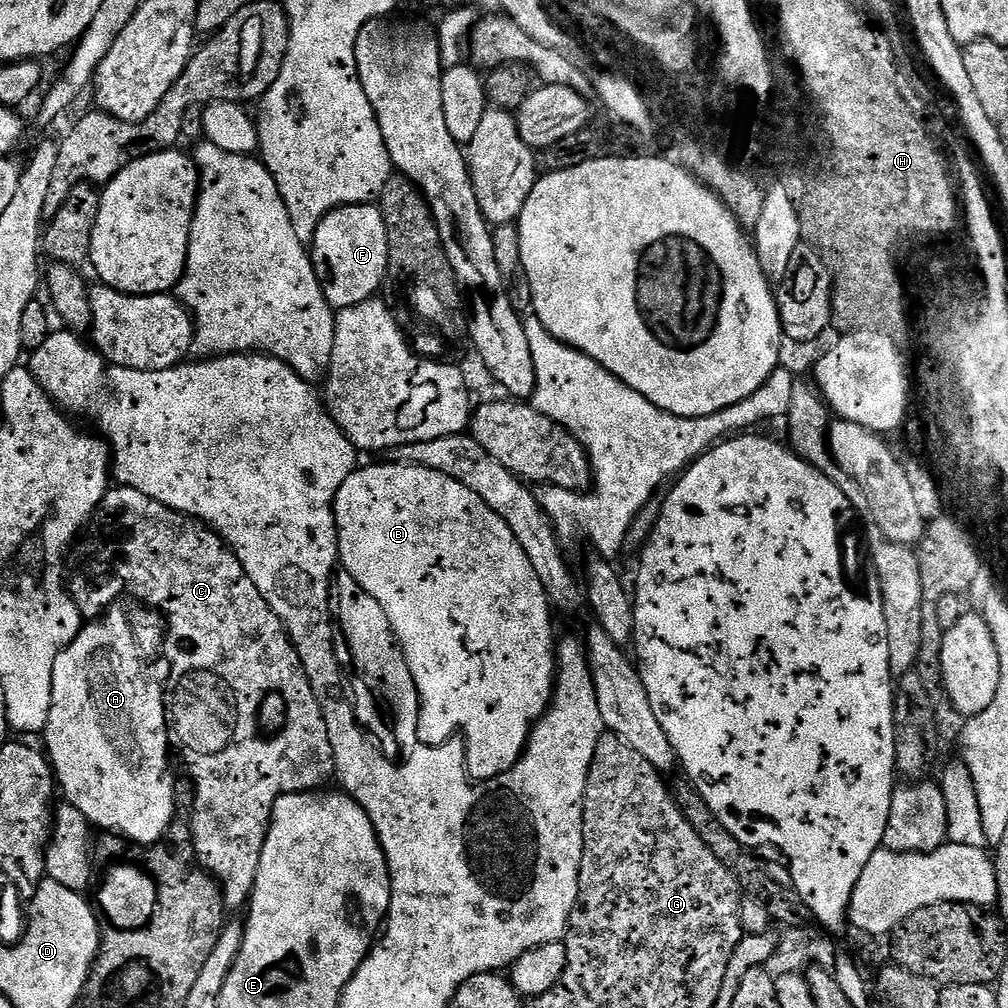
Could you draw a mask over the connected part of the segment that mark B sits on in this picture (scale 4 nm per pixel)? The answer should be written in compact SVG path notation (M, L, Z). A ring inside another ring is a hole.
M387 462L388 464L368 464L357 467L355 472L342 482L334 501L336 509L336 533L340 539L340 554L344 557L346 566L356 575L360 584L364 584L372 602L380 603L379 611L390 622L391 633L402 653L402 659L410 670L409 681L411 687L416 687L416 696L420 699L420 713L414 726L426 726L426 722L438 726L438 718L442 722L454 722L454 726L468 725L469 745L472 752L479 752L488 746L488 768L478 774L480 780L492 780L509 772L520 761L532 729L540 721L540 717L548 711L552 702L552 690L556 687L556 673L558 671L558 640L552 637L552 615L554 609L548 599L546 590L534 574L534 566L530 566L530 558L526 558L526 550L514 538L514 530L506 526L506 522L474 490L462 486L454 478L442 474L438 470L426 470L426 466L417 464L402 464ZM476 696L484 704L488 704L488 716L476 716Z

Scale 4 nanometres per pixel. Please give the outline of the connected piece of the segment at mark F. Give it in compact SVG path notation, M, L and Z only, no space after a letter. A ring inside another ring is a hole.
M375 203L347 204L322 218L310 245L312 265L324 297L333 309L349 308L373 299L388 270L386 222Z

